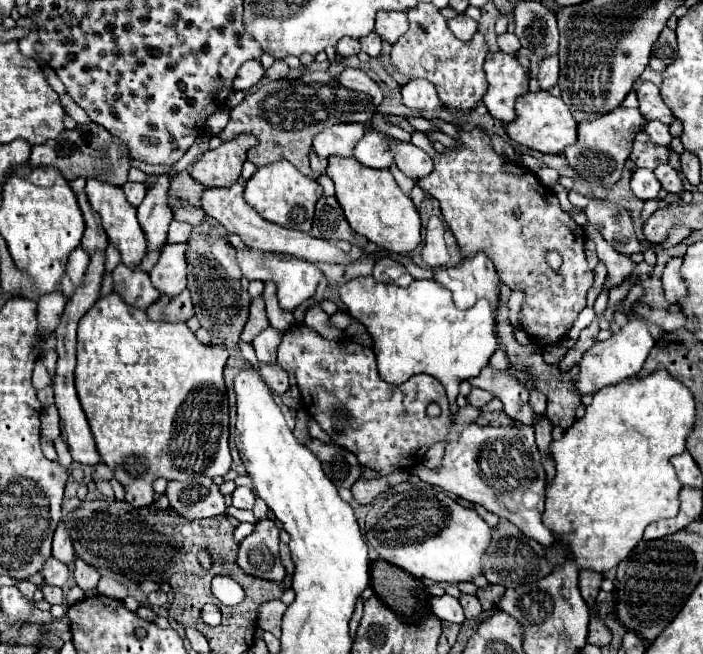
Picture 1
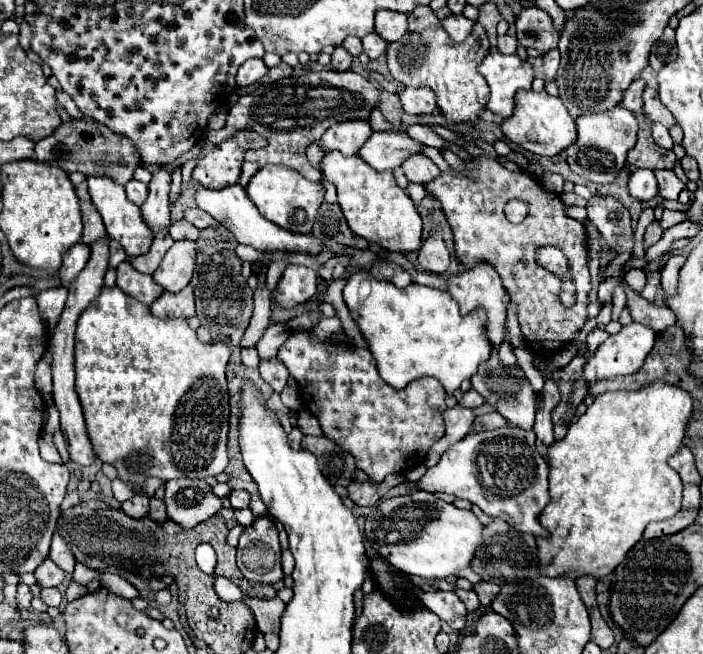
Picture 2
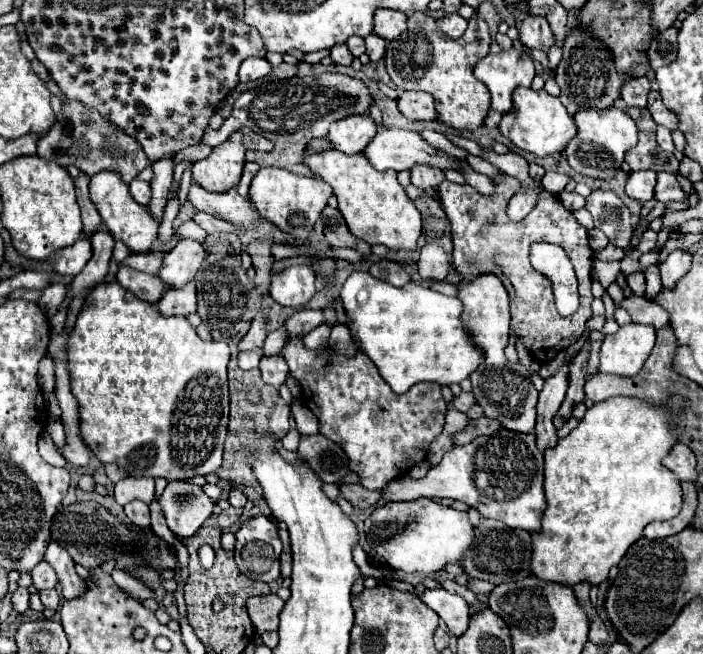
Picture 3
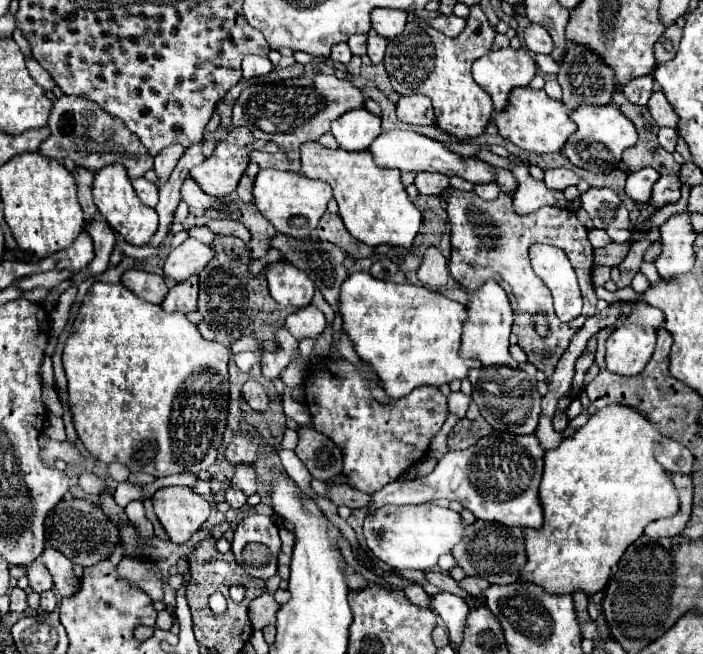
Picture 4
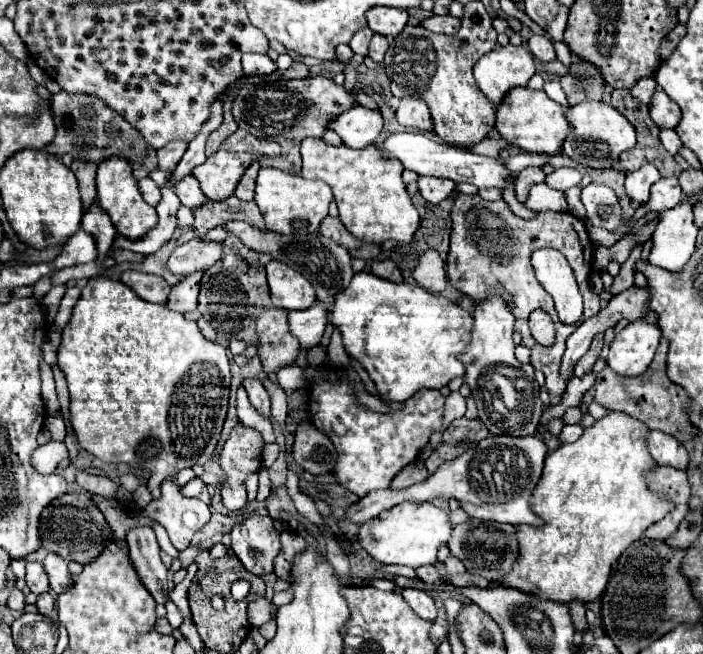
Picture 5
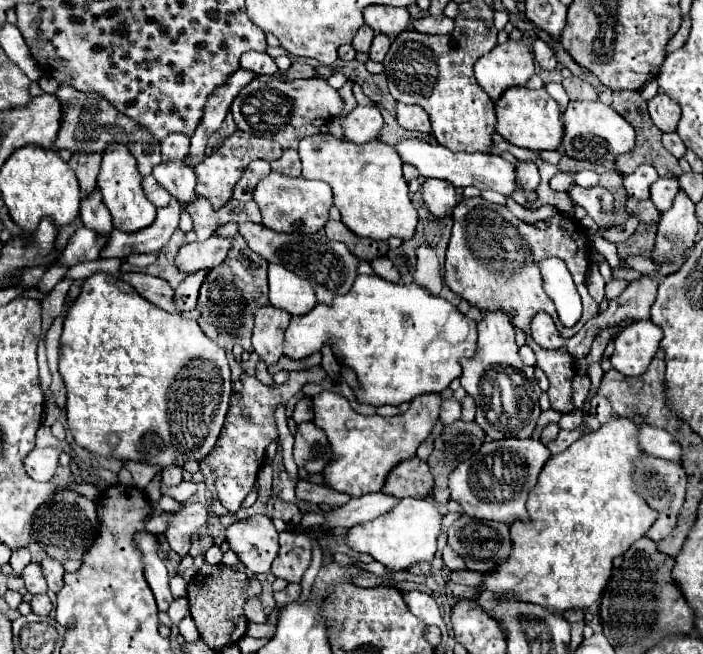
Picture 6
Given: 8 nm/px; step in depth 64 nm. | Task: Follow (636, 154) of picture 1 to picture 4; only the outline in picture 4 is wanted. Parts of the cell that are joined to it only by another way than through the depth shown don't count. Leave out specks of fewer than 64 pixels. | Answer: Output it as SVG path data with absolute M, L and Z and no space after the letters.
M622 90L614 92L612 102L624 112L624 116L636 126L638 130L638 142L634 148L624 150L622 154L622 162L628 166L630 172L636 172L640 168L652 166L654 170L658 170L660 174L678 174L680 172L680 164L672 158L670 152L666 152L660 144L658 144L658 126L654 122L654 118L650 116L646 106L638 106L632 104Z

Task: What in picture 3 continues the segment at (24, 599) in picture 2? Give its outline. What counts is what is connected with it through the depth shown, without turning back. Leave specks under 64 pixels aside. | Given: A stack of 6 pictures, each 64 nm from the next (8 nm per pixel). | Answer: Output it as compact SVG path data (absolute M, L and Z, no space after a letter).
M18 586L18 590L12 592L12 606L14 606L14 610L18 614L22 614L22 612L26 612L30 608L28 606L28 590L26 588L20 588Z

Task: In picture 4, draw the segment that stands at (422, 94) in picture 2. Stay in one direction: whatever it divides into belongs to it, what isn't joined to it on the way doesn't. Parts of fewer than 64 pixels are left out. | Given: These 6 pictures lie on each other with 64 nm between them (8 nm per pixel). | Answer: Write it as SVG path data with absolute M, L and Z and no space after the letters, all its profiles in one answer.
M420 94L416 96L402 96L396 104L398 118L406 124L414 126L430 126L434 124L434 110L432 102Z

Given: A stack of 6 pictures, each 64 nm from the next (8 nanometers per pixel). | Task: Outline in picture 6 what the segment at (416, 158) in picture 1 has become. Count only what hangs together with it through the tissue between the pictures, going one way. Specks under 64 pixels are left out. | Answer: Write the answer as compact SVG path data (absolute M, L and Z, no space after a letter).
M428 178L422 184L422 196L424 196L424 204L430 210L430 214L434 218L444 218L450 216L450 210L456 206L456 188L448 182L440 182L440 180L432 180Z

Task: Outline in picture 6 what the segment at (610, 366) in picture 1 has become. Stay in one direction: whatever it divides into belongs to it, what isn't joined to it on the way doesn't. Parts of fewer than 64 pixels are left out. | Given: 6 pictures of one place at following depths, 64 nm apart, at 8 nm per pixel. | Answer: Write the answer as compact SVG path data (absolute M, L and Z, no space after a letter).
M638 320L626 326L614 338L612 366L624 376L640 376L648 368L662 340L662 328L650 320Z

